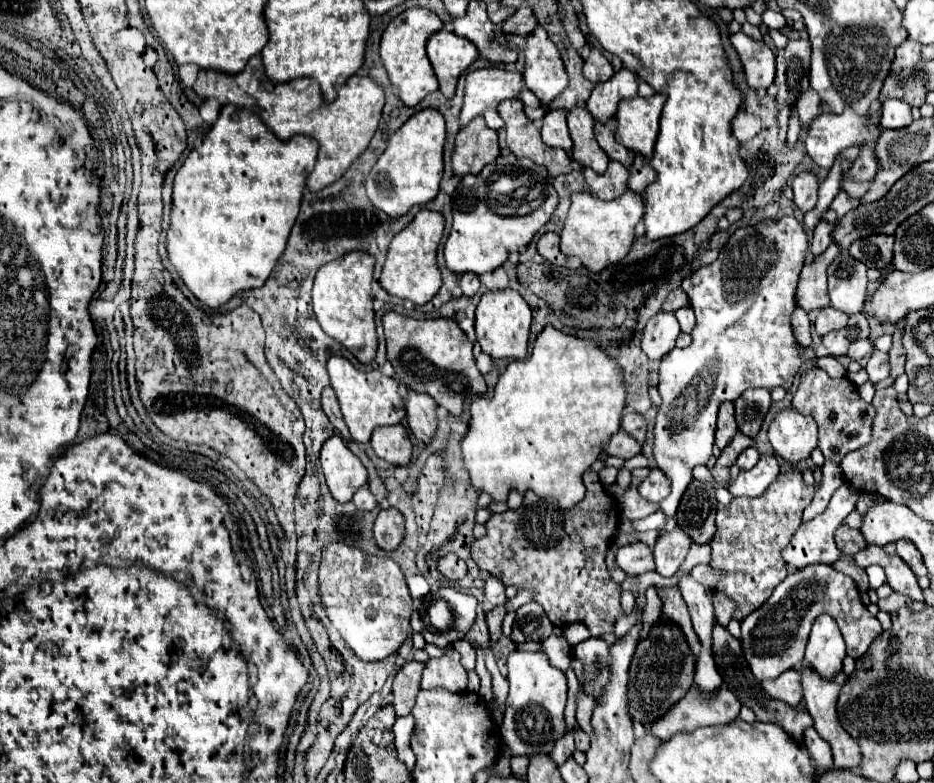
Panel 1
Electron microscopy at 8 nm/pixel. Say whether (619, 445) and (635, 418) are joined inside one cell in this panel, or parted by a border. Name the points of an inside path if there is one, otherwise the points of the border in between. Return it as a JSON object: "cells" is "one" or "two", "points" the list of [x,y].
{"cells":"two","points":[[621,428],[623,428],[627,433],[630,433],[631,437],[634,437],[634,440],[637,440],[639,443],[642,444]]}

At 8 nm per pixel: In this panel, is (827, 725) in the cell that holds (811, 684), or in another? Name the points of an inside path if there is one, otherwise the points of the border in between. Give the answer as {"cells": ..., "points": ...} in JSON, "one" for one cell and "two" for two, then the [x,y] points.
{"cells":"one","points":[[828,724]]}

